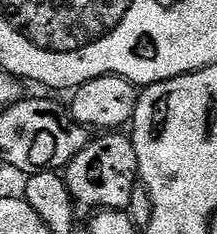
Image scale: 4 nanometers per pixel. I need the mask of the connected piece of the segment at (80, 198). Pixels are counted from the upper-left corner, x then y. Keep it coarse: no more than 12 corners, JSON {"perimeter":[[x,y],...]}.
{"perimeter":[[91,139],[66,165],[79,209],[129,209],[133,139]]}

